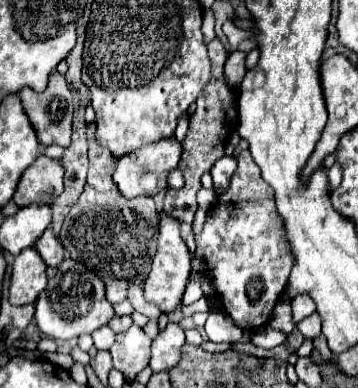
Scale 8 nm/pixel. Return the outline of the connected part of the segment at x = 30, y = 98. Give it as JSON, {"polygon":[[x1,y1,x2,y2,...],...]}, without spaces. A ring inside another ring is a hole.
{"polygon":[[51,72,49,76,49,86,45,88,45,92,37,94,31,88,23,88,19,92,23,110,27,114,27,118,31,120,31,126,37,132,37,138,43,146,49,144,59,144,63,148,69,146,71,140,71,120,73,120,73,102,71,102,71,90,69,84,65,80,65,76,61,76,59,72]]}

